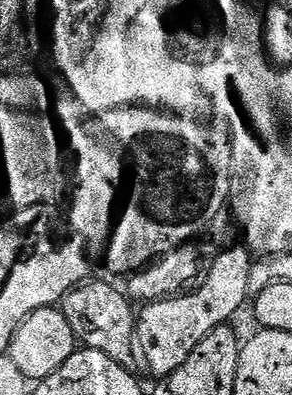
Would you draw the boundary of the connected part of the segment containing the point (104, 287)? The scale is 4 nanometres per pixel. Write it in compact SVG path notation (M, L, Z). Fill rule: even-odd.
M102 279L79 283L63 297L60 310L83 348L104 353L121 367L130 369L135 366L134 355L136 359L136 307L119 288L118 291Z

